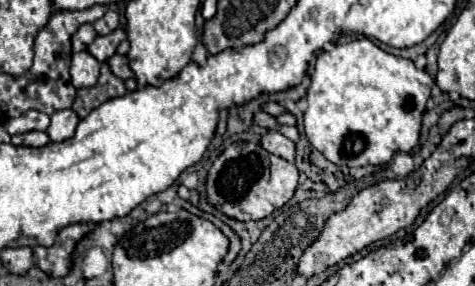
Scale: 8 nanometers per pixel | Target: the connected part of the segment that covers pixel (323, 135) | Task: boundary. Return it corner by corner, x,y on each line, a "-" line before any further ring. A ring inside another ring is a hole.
357,38
345,44
333,44
319,52
311,86
307,90
307,110
303,112
305,136
315,150
337,166
377,166
387,164
397,152
411,152
419,142
421,118
427,98
431,96
433,78
425,70
417,70
411,60
387,54
367,38

